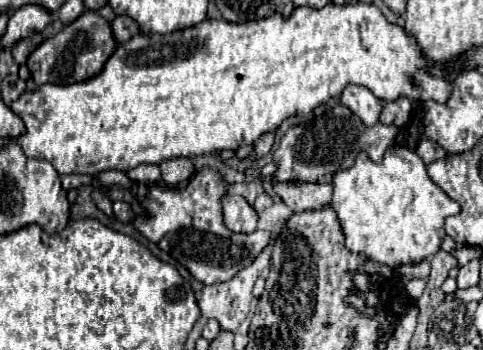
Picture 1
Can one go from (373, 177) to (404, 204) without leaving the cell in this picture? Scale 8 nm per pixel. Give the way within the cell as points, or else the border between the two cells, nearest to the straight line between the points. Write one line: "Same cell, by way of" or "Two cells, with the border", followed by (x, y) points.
Same cell, by way of (389, 185)

